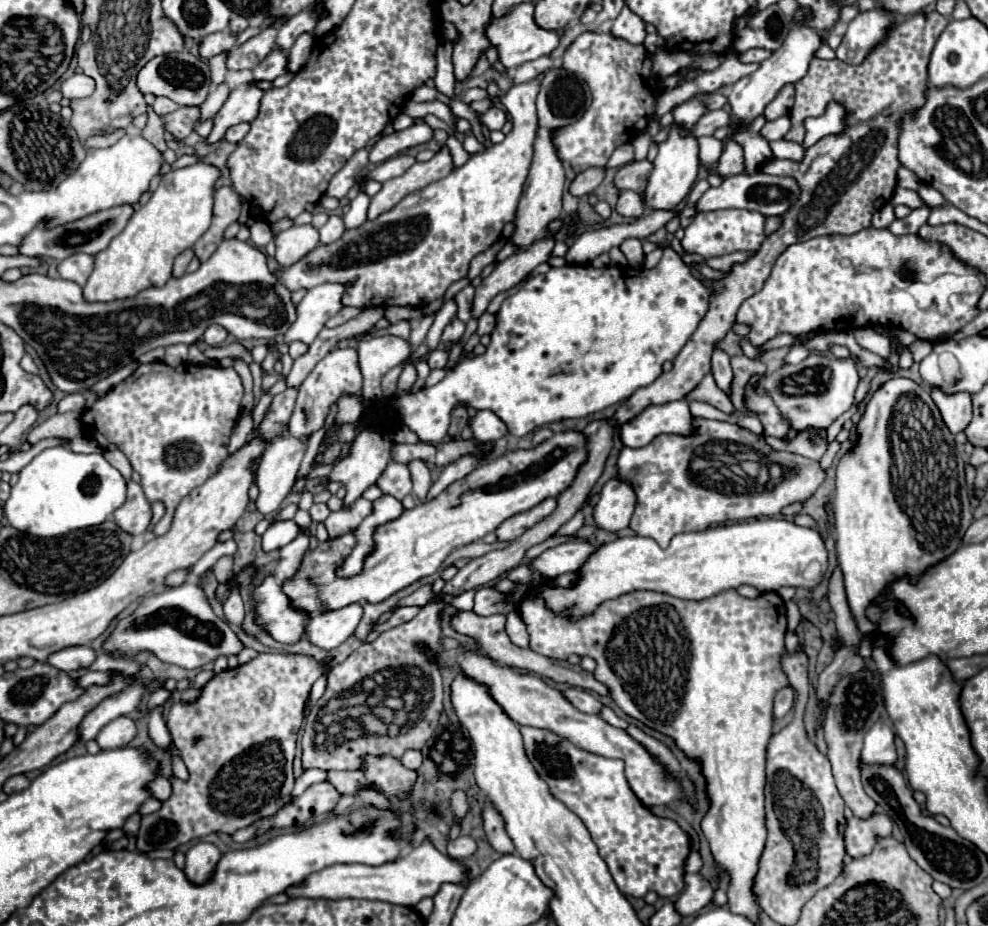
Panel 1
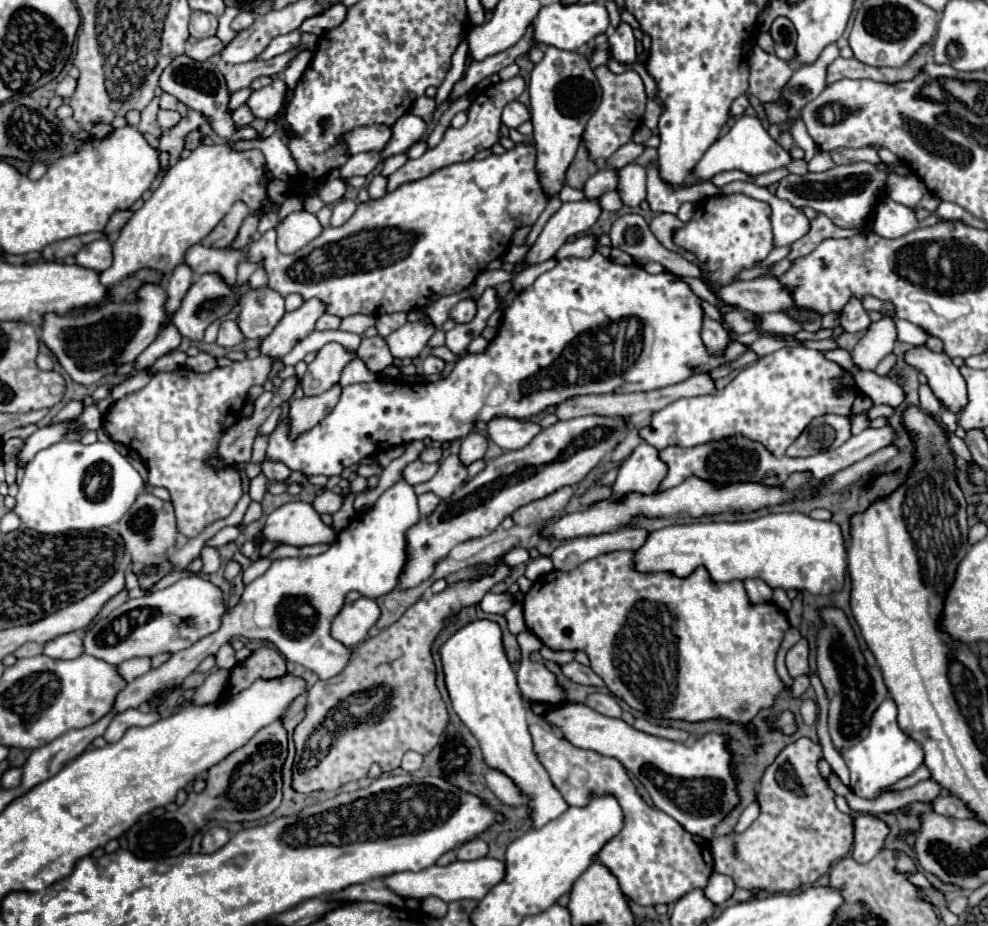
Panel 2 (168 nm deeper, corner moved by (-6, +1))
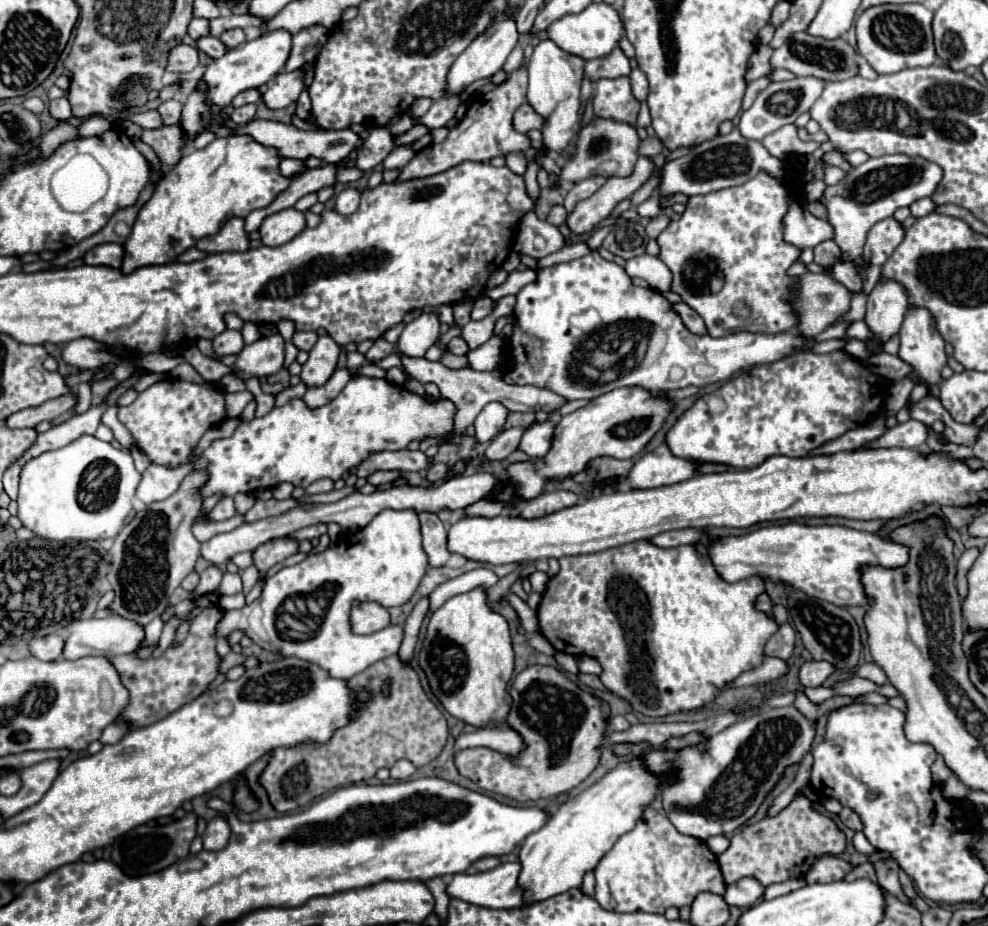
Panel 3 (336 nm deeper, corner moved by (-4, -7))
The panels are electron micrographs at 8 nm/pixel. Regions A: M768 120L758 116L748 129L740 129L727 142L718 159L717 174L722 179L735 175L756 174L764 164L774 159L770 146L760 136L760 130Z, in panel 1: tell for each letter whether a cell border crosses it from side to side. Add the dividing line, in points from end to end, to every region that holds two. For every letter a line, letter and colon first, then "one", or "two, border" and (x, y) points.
A: two, border (731, 140), (736, 141), (742, 147), (744, 171), (746, 173)

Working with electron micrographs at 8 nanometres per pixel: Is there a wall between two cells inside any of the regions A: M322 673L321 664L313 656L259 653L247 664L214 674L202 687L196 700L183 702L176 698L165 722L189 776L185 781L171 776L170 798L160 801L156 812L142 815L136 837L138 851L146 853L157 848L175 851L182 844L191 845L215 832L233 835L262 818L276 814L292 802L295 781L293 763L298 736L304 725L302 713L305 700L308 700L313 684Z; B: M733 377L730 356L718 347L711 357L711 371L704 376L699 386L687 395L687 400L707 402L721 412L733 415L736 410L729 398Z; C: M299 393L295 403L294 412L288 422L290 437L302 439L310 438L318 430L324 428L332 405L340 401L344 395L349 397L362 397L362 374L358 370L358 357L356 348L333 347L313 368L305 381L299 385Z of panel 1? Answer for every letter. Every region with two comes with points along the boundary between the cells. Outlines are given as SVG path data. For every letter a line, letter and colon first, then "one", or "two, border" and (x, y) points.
A: one
B: two, border (711, 370), (714, 382), (728, 395)
C: one

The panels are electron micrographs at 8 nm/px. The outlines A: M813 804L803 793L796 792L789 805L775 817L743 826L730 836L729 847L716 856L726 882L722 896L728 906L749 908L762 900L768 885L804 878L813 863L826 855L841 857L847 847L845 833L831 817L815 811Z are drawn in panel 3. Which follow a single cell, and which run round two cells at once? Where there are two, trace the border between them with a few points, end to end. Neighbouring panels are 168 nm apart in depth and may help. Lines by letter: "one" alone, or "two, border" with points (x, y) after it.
A: two, border (726, 884), (749, 876), (754, 878), (763, 888)

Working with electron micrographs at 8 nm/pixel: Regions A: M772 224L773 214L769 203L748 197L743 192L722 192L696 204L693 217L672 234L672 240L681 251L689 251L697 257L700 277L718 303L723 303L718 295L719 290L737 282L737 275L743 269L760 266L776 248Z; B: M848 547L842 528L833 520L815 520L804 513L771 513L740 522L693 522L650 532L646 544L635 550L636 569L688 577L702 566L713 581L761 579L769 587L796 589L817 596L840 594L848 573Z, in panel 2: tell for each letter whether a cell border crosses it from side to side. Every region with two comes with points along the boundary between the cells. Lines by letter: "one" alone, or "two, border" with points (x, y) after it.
A: one
B: one

